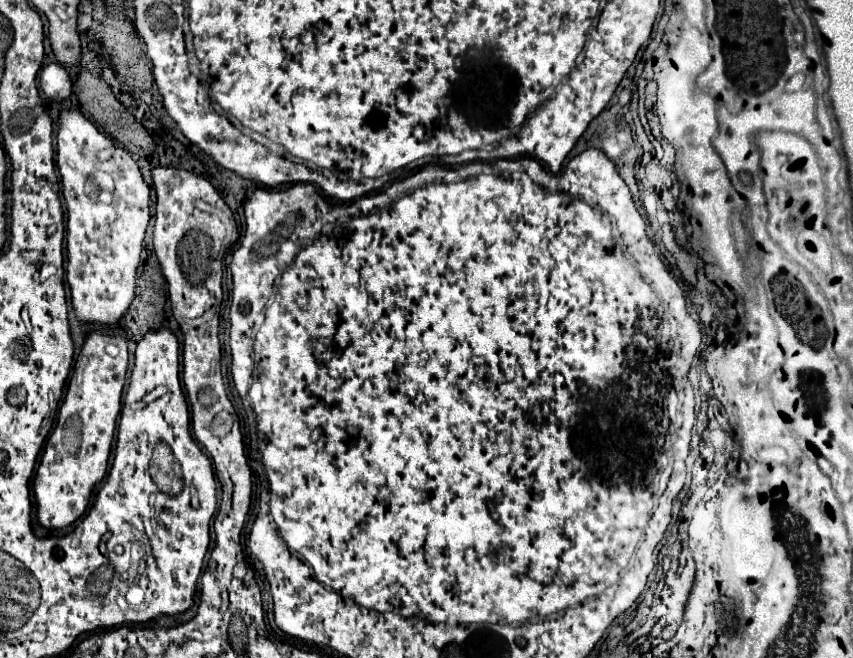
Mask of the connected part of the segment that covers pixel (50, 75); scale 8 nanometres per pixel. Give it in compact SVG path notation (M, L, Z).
M50 62L48 66L44 66L40 76L40 88L52 100L60 100L60 102L66 100L72 92L72 80L68 68L58 62Z

